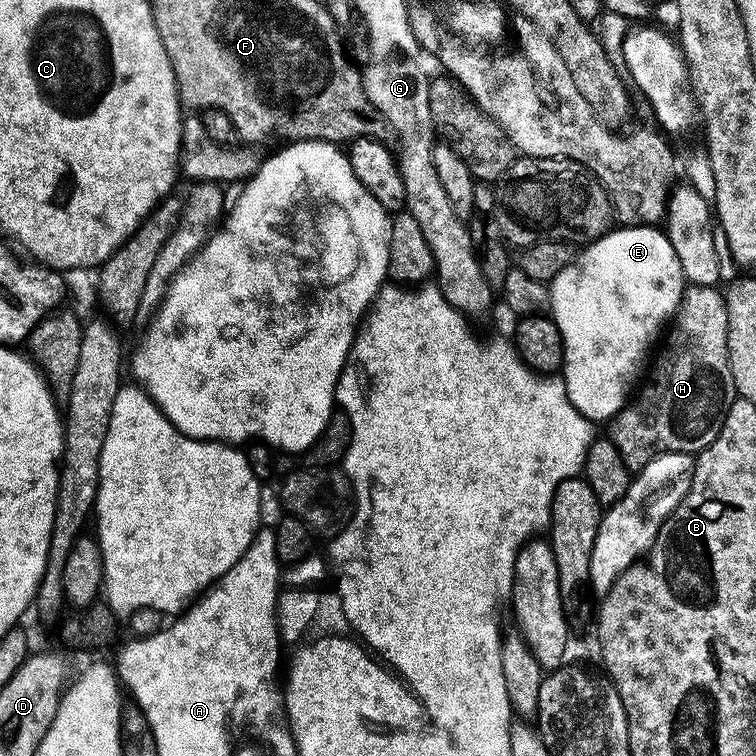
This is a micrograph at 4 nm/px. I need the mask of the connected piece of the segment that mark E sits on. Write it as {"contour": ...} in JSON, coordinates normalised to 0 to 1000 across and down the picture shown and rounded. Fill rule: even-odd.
{"contour":[[[868,299],[816,300],[787,323],[776,324],[761,347],[730,372],[728,385],[728,418],[746,448],[743,501],[754,521],[754,532],[779,558],[808,558],[831,538],[839,515],[848,507],[847,491],[857,470],[858,476],[864,470],[862,454],[872,447],[873,438],[876,444],[885,433],[905,398],[907,369],[903,349],[893,335],[888,315],[874,303],[872,307]]]}

